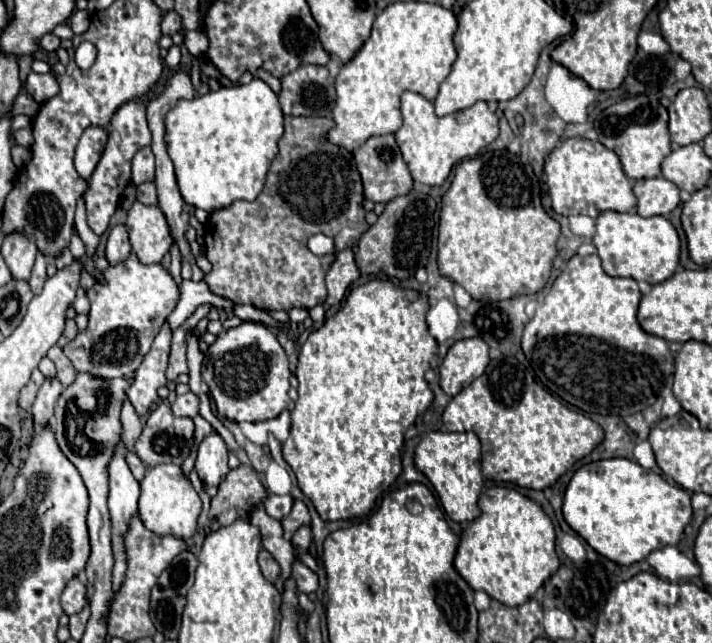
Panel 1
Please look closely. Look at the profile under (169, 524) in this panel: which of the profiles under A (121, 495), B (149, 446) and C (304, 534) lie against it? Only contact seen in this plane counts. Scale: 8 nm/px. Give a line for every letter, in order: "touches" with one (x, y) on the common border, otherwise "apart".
A: touches (139, 497)
B: touches (164, 463)
C: apart

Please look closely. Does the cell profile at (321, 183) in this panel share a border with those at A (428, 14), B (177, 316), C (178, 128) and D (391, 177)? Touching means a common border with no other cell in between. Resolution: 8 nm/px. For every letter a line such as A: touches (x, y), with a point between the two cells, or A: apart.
A: touches (335, 143)
B: touches (215, 293)
C: touches (265, 177)
D: touches (359, 174)

